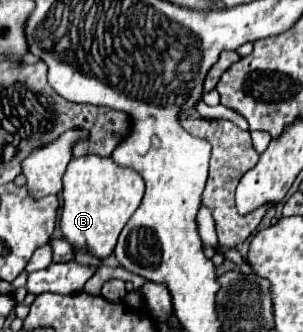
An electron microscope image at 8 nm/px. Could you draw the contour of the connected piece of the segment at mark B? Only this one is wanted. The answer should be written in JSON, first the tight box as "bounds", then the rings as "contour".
{"bounds":[61,155,145,259],"contour":[[[85,155],[71,159],[63,175],[63,213],[61,231],[75,249],[87,249],[103,259],[113,253],[117,237],[129,217],[139,207],[145,193],[143,177],[129,167],[117,167],[111,157]]]}

